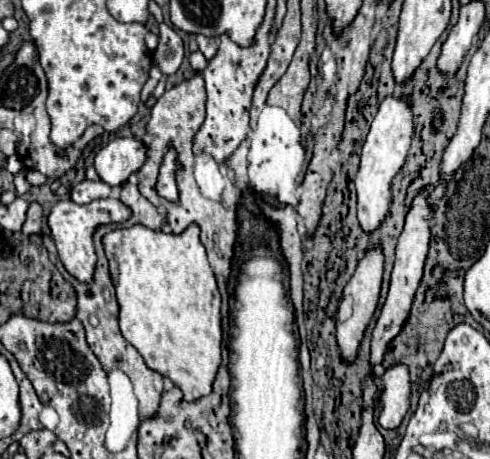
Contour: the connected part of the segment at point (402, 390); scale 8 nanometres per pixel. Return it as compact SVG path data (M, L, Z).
M396 365L382 375L382 411L378 423L386 429L396 429L410 407L410 379L404 365Z

